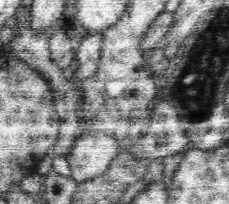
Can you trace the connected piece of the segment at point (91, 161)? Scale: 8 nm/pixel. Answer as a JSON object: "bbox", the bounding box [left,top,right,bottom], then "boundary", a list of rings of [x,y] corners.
{"bbox":[65,130,119,184],"boundary":[[[84,130],[83,134],[87,136],[79,136],[75,140],[75,146],[65,160],[69,166],[69,176],[78,184],[102,176],[119,152],[113,136],[88,130]]]}

